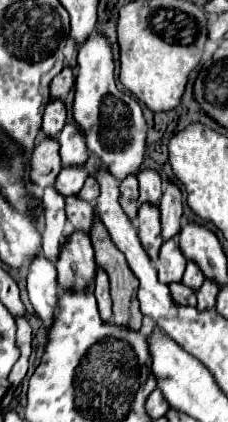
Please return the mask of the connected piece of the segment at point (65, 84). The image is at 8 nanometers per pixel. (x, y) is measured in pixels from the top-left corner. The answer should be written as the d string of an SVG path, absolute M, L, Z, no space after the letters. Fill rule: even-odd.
M65 66L51 82L51 98L63 98L75 84L75 70L71 66Z

